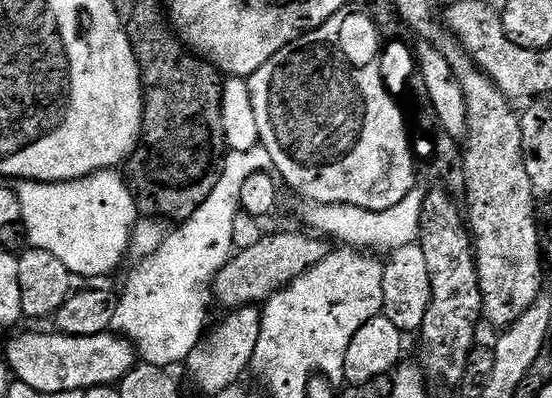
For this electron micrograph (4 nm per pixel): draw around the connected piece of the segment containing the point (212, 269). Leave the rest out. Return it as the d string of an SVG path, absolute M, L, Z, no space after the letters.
M229 151L224 158L221 174L214 190L202 202L198 210L191 215L188 221L181 223L147 259L141 261L130 276L123 294L116 301L114 315L111 319L110 330L120 336L125 336L136 348L137 355L150 365L159 368L174 368L174 365L185 363L190 353L203 340L206 327L206 308L203 305L208 298L205 288L220 272L222 266L228 264L234 254L233 234L234 218L240 211L240 193L242 185L248 175L251 175L253 166L251 155L244 152Z

